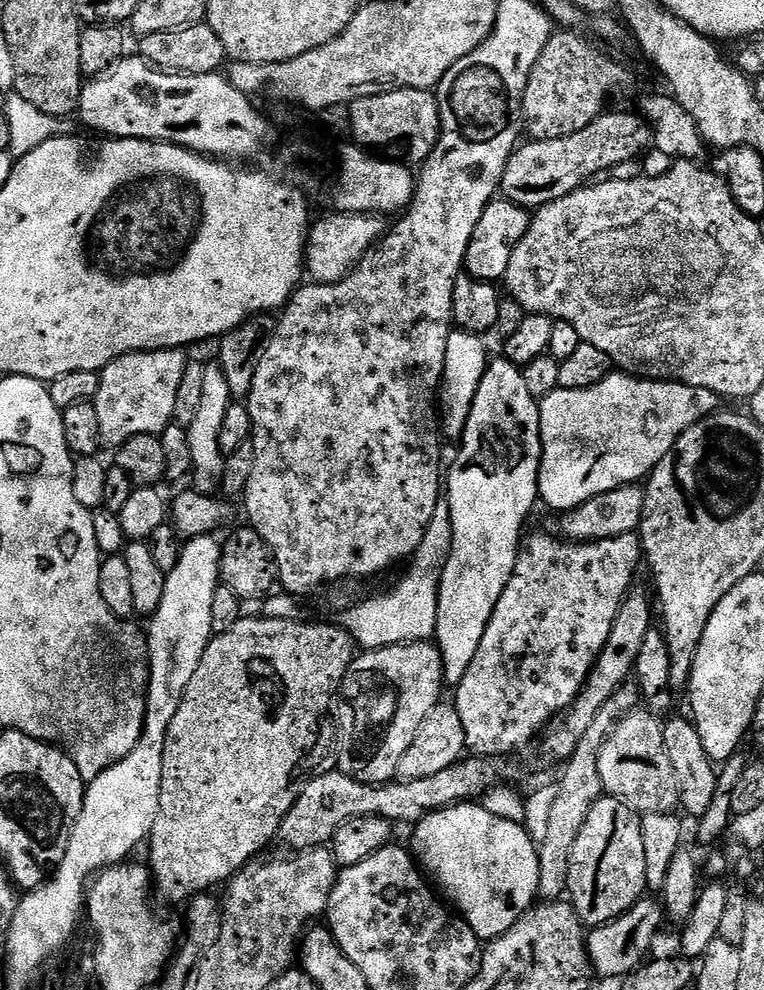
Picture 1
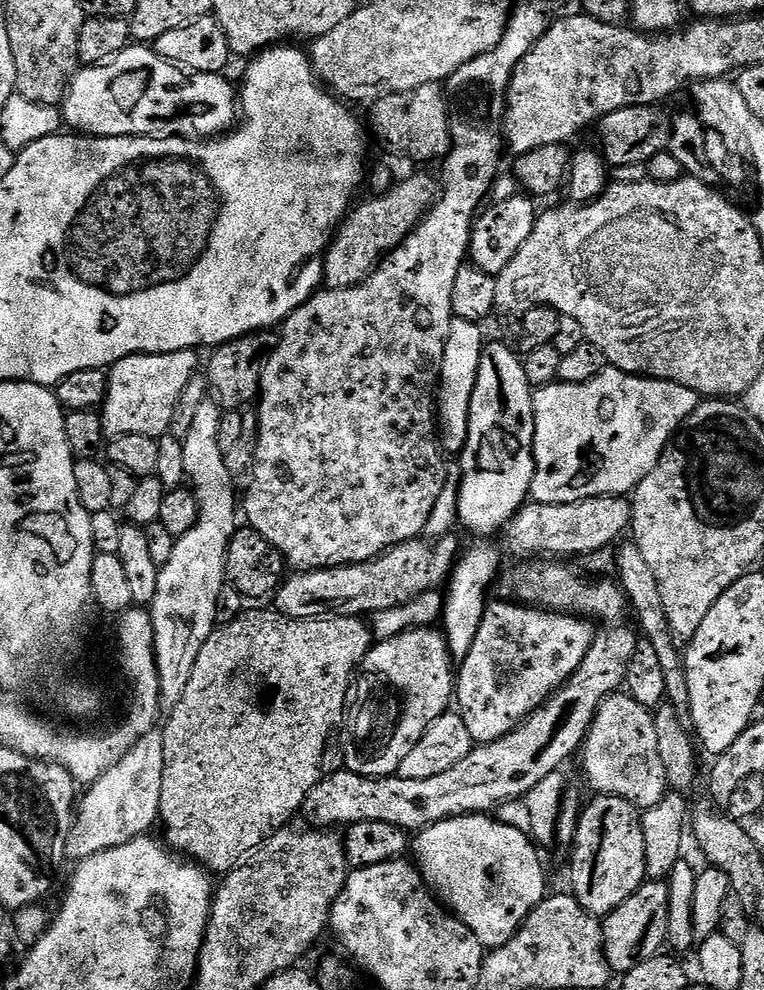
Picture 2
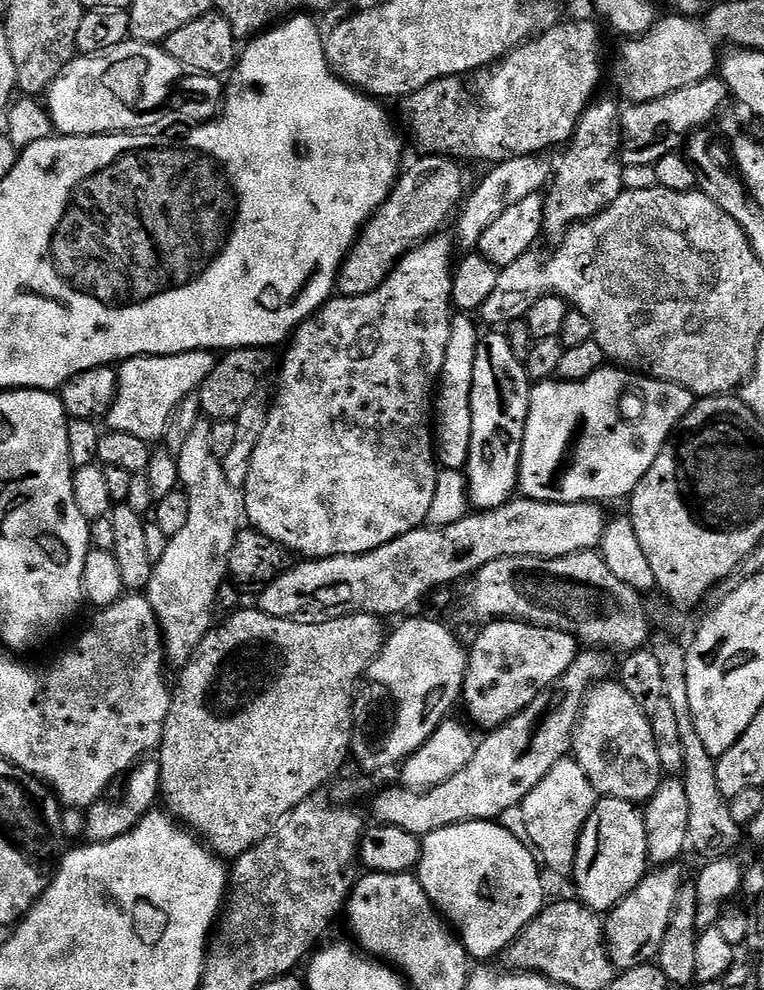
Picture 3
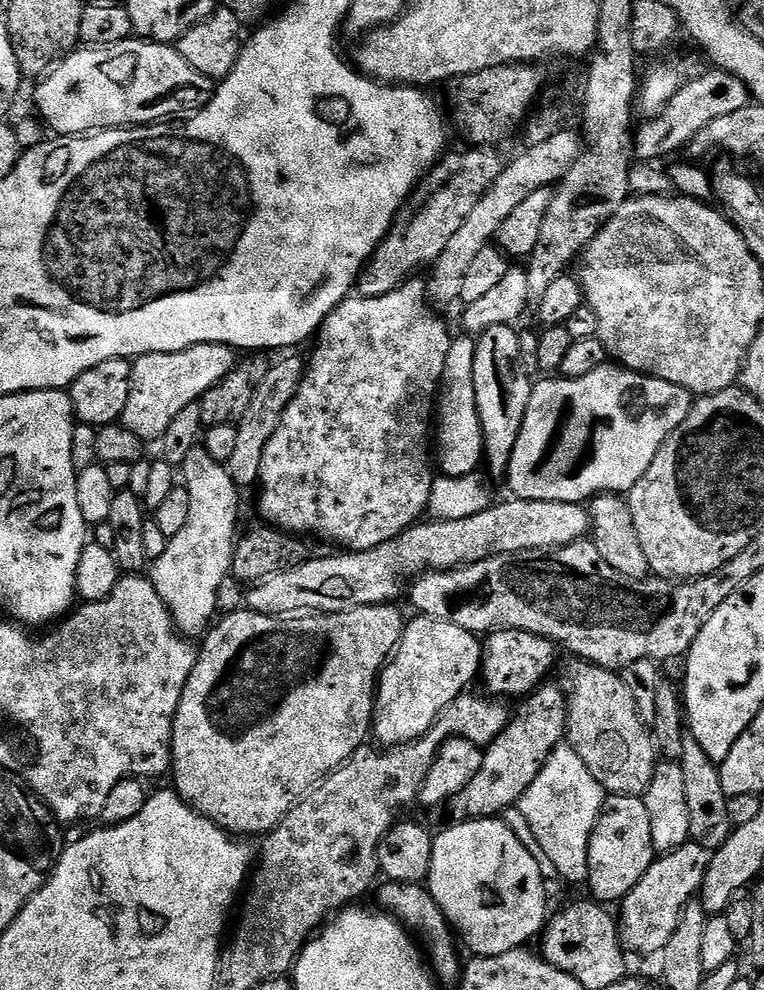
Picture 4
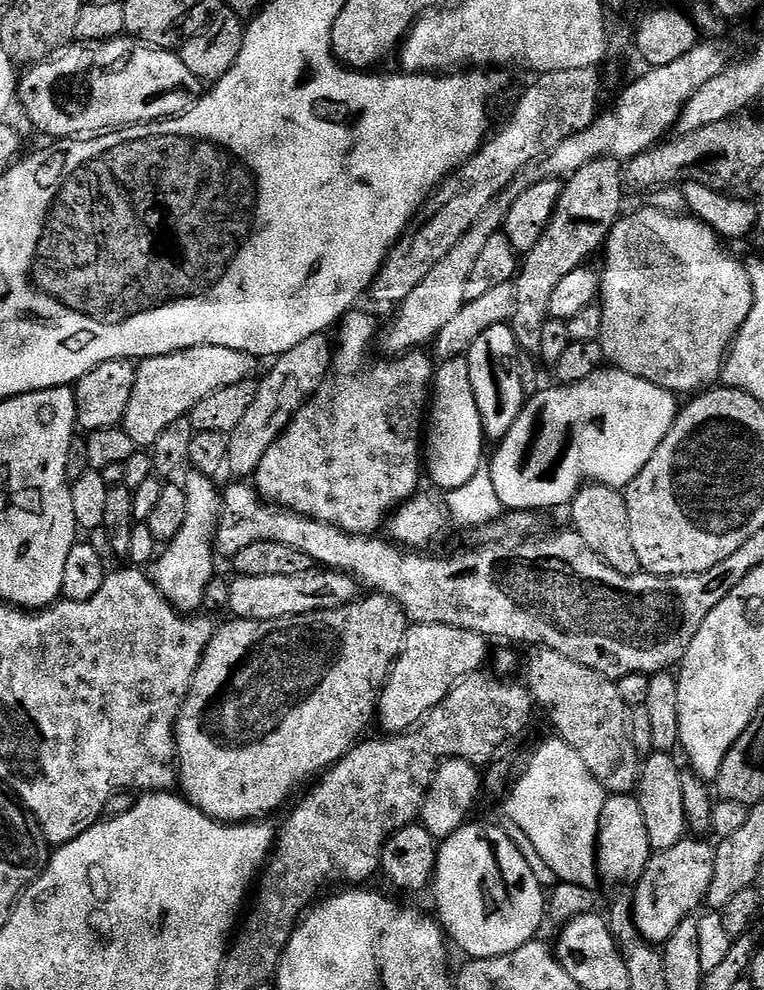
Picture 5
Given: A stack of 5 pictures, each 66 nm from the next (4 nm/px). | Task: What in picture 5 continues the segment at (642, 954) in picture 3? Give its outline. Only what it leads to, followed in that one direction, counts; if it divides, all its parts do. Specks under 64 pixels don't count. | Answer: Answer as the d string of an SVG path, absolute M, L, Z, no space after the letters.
M686 838L678 842L678 846L670 846L670 850L655 853L646 866L644 873L635 883L636 908L634 904L634 919L645 940L650 944L662 946L678 930L678 926L685 918L693 915L699 904L703 905L708 898L710 882L714 882L714 866L716 862L715 847L704 838Z

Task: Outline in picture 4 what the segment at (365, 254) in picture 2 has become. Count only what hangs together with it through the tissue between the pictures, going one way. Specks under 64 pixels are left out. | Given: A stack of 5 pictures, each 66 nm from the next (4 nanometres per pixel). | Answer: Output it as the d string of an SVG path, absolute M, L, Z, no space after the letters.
M476 146L472 152L460 152L457 156L451 154L445 155L443 159L432 165L430 171L424 179L417 184L412 195L408 197L408 203L401 208L400 213L396 215L396 221L392 224L392 229L384 235L384 240L376 252L368 260L368 264L360 272L360 278L356 281L355 291L366 298L382 298L384 294L390 294L398 290L406 281L413 279L417 275L419 268L427 269L436 263L436 260L446 250L450 243L450 238L454 238L462 222L474 211L474 206L482 202L486 190L502 174L505 161L500 160L499 151L493 150L488 146Z

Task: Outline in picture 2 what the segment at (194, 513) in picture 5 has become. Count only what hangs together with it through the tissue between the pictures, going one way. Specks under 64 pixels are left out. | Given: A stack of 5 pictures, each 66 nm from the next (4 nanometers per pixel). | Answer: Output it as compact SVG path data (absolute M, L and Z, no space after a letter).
M209 398L202 402L202 406L198 406L198 410L194 417L194 422L190 425L190 434L183 436L184 453L186 454L186 480L190 485L191 491L196 498L196 524L186 530L186 534L178 537L174 546L174 554L170 554L170 562L160 565L160 573L158 574L158 594L154 594L154 602L150 606L152 614L152 625L154 626L154 646L156 647L156 665L158 666L158 686L160 687L160 705L164 710L170 710L174 706L178 706L178 702L182 700L182 690L186 690L186 682L190 682L190 674L194 674L194 662L198 662L198 654L202 654L202 646L210 638L210 634L216 631L218 625L216 622L216 611L218 610L218 594L222 594L222 590L226 587L226 554L228 547L232 541L232 536L236 533L238 527L236 520L236 512L238 516L238 489L232 480L230 470L226 470L226 462L224 461L224 451L218 446L218 426L220 425L220 417L222 409L215 400Z

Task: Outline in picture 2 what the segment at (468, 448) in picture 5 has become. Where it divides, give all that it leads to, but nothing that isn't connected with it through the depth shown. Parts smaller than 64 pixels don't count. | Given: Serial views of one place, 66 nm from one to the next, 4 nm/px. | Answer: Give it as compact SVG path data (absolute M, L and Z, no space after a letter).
M453 319L450 334L446 338L446 354L442 354L440 382L436 390L436 418L438 439L445 453L464 451L470 430L470 398L474 398L474 386L478 382L478 362L486 343L483 327L474 322Z

